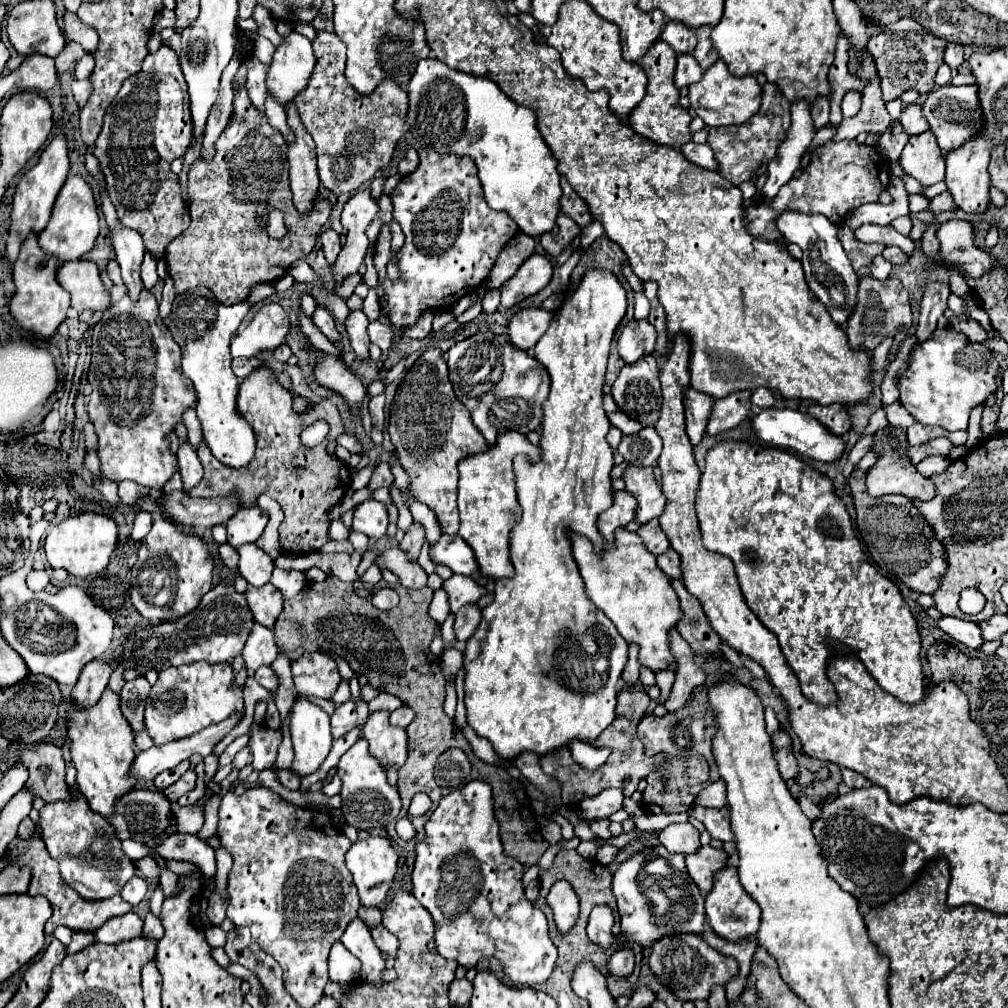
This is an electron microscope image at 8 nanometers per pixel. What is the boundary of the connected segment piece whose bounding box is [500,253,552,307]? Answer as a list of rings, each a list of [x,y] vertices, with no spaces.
[[[530,255],[514,277],[510,277],[502,287],[502,305],[516,307],[524,297],[536,295],[552,279],[552,261],[546,255]]]

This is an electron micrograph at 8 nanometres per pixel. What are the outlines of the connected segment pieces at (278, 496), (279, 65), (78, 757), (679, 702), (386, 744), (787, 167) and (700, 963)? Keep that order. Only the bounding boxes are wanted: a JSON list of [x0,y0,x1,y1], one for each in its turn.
[[188,367,350,553],[266,31,316,103],[66,687,136,817],[664,629,706,713],[364,711,408,769],[764,99,816,199],[648,933,738,1001]]

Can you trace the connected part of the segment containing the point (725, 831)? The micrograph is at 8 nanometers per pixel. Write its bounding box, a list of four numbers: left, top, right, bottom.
[690,805,734,841]

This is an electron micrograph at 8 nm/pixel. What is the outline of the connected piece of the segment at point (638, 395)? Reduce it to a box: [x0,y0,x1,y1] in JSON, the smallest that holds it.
[612,355,662,425]

